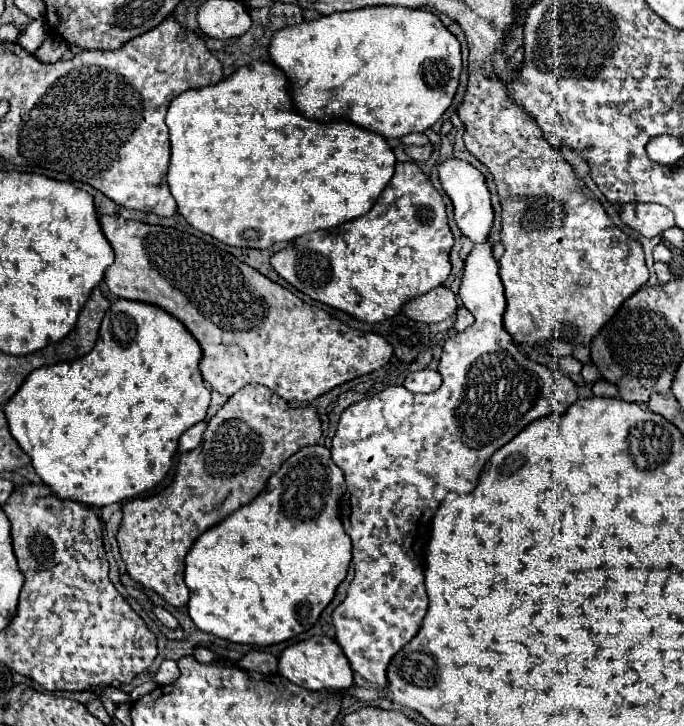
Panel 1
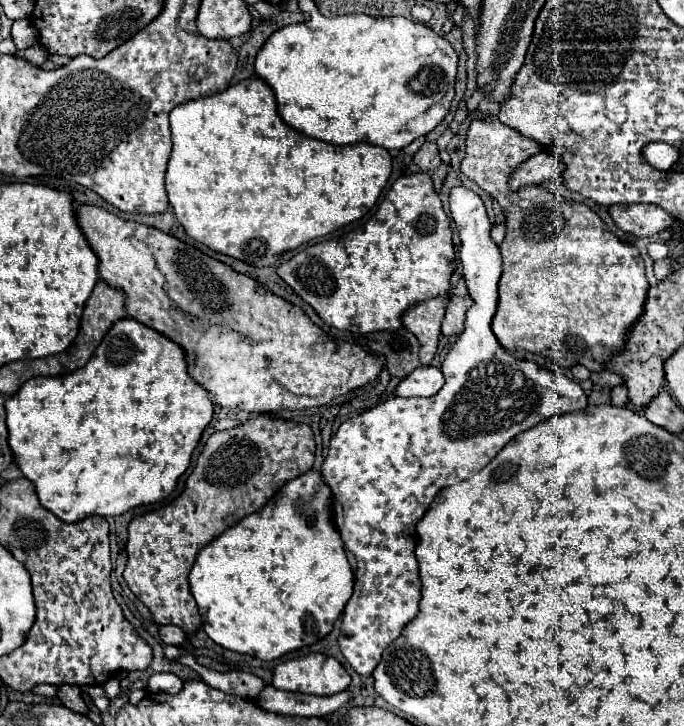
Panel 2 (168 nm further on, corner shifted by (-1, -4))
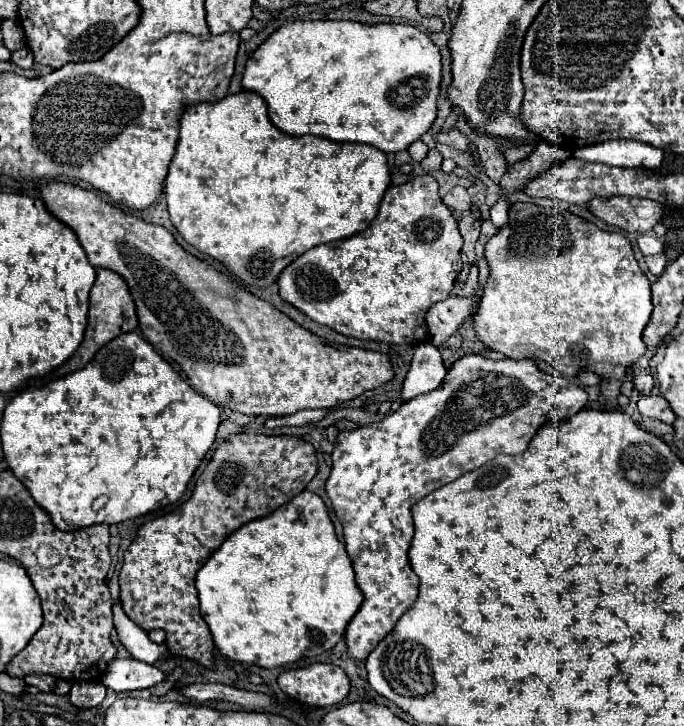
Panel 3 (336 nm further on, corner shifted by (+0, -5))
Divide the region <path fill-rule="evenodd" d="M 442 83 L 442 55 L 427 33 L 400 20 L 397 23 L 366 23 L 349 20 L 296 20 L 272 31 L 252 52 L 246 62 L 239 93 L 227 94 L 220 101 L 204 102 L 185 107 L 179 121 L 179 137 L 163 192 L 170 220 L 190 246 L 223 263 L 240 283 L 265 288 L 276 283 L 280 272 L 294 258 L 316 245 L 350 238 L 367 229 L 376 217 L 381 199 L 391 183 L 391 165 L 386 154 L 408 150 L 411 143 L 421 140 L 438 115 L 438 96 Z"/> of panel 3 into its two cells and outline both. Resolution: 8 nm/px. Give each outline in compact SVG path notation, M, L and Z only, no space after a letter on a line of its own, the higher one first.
M296 20L287 25L281 26L277 31L272 31L260 45L252 52L246 62L245 71L242 77L242 88L245 91L255 91L263 97L267 103L268 116L278 127L290 136L317 136L330 139L336 143L360 143L372 145L384 154L398 153L408 150L411 143L421 140L438 115L438 96L442 83L442 55L440 49L432 42L427 33L400 20L397 23L380 23L380 25L367 25L366 23L349 20Z
M240 90L239 93L227 94L220 101L192 104L185 107L180 117L179 137L174 157L172 157L169 165L163 192L165 192L170 220L190 246L223 263L229 272L240 279L240 283L265 288L276 283L280 272L289 263L292 263L294 258L299 258L305 251L309 251L316 245L350 238L355 233L367 229L377 215L384 192L390 186L391 171L391 165L387 161L386 154L376 147L372 147L372 145L336 143L330 139L317 136L287 135L275 127L270 120L267 103L261 95L255 91Z

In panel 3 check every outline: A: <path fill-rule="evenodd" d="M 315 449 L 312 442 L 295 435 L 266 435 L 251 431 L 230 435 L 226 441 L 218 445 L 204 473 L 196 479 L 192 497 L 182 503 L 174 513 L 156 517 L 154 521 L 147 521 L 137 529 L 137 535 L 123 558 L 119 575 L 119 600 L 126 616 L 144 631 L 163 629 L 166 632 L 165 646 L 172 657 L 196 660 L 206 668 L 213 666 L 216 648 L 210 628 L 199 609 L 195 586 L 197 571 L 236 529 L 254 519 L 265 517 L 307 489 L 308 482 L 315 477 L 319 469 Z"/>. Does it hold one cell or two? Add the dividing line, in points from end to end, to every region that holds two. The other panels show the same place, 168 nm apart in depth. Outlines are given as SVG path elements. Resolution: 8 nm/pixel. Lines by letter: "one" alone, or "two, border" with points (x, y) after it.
A: one

